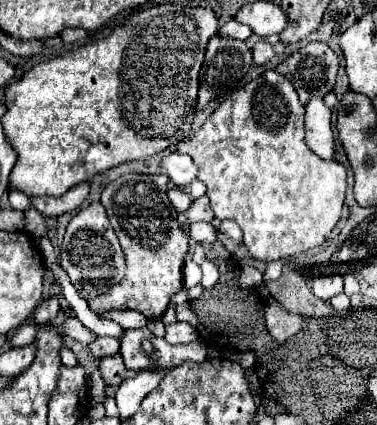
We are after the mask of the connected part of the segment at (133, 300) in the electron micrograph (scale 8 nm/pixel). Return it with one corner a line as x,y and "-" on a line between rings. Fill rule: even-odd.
125,174
103,190
101,204
121,242
127,274
107,294
89,300
93,312
135,310
149,320
159,320
165,314
171,296
183,288
183,264
189,236
177,224
177,212
167,198
167,190
169,178
165,174

